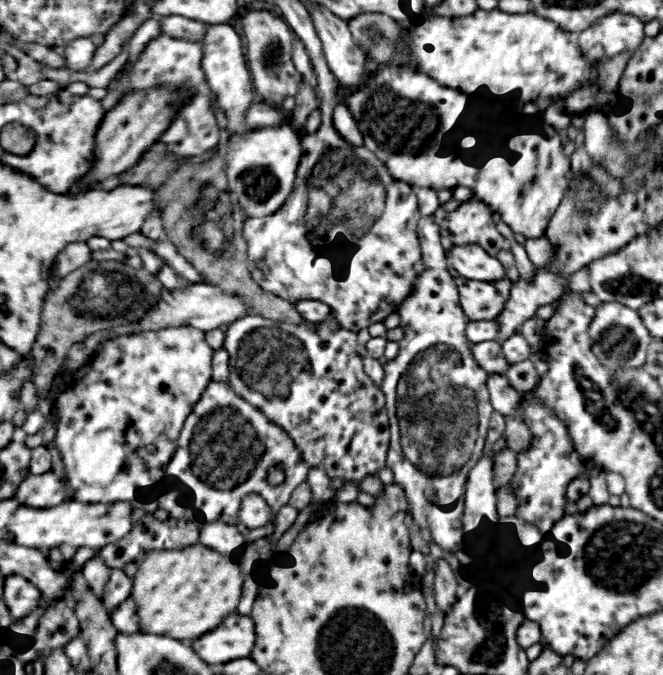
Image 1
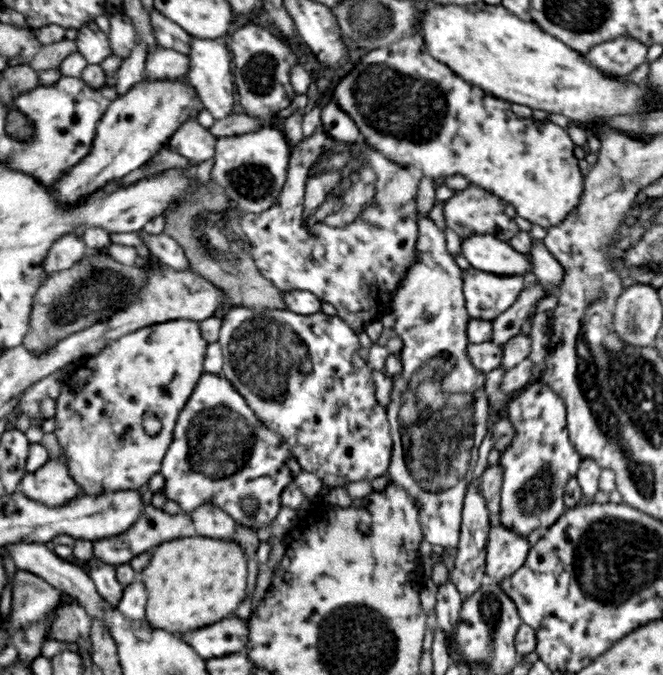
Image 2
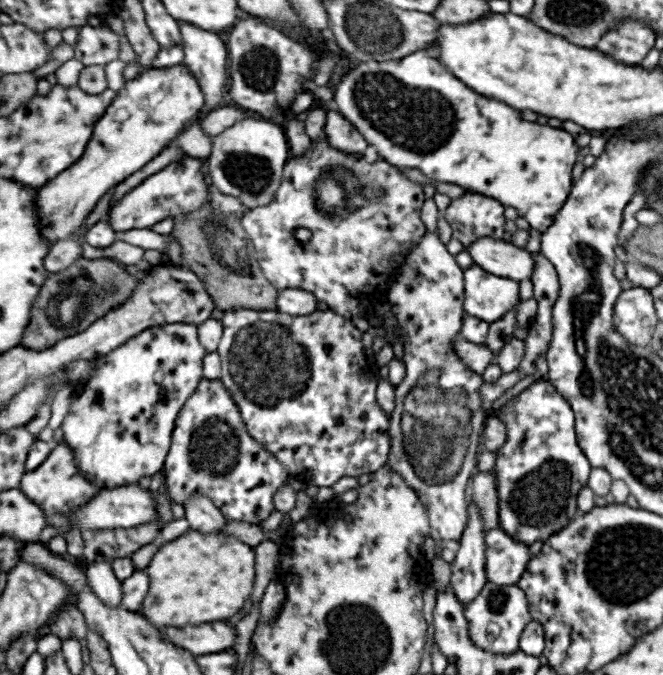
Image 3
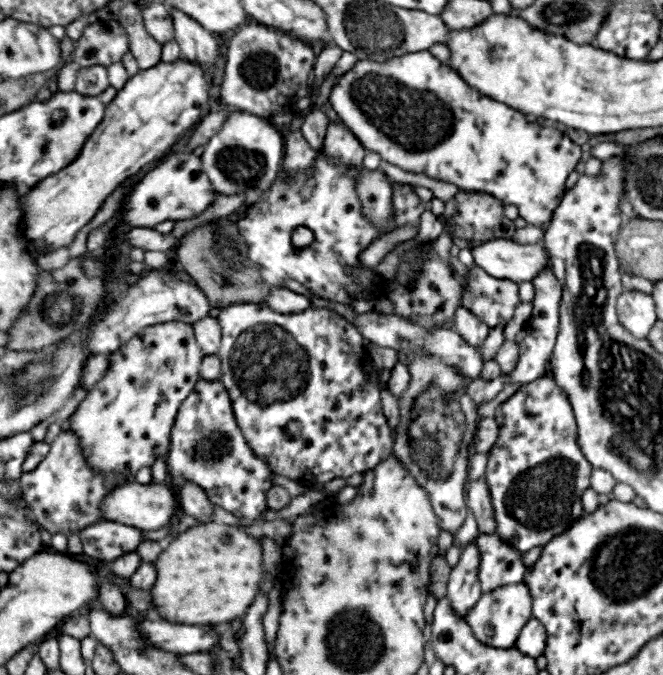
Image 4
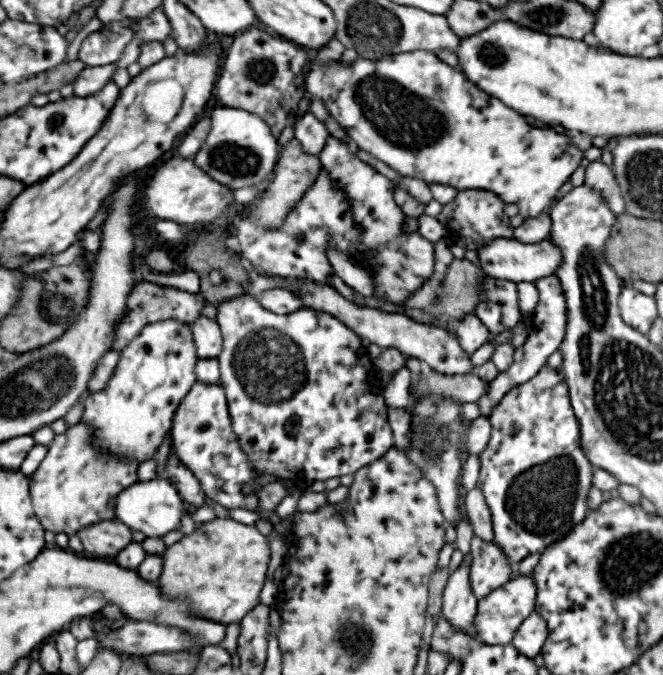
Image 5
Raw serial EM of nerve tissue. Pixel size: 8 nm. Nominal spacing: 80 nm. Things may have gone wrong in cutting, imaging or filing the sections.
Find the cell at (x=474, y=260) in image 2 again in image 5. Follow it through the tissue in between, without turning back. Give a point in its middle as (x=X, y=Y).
(x=505, y=259)

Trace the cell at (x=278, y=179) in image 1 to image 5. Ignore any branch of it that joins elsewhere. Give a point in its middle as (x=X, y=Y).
(x=241, y=149)

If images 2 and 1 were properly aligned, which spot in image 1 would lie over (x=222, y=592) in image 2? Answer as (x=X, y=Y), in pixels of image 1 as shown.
(x=221, y=597)

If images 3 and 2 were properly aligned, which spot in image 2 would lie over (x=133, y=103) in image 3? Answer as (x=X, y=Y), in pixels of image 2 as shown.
(x=134, y=103)

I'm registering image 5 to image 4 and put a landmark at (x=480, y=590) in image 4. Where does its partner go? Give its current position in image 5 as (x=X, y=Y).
(x=480, y=590)

